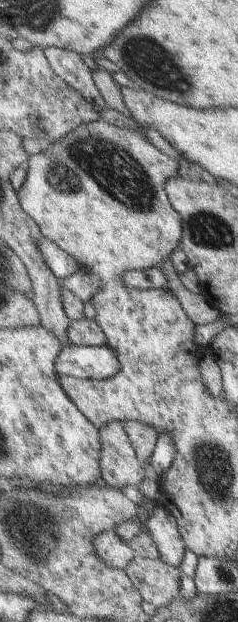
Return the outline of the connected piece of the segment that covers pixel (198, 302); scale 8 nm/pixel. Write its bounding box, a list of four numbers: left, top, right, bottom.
[160,259,220,325]

